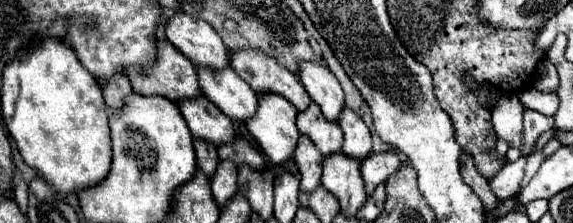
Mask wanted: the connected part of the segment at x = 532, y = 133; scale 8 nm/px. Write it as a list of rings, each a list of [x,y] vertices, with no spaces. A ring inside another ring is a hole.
[[[524,110],[524,130],[522,130],[522,148],[520,148],[522,156],[528,156],[534,150],[540,134],[552,128],[554,128],[554,118],[542,116],[534,110]]]

